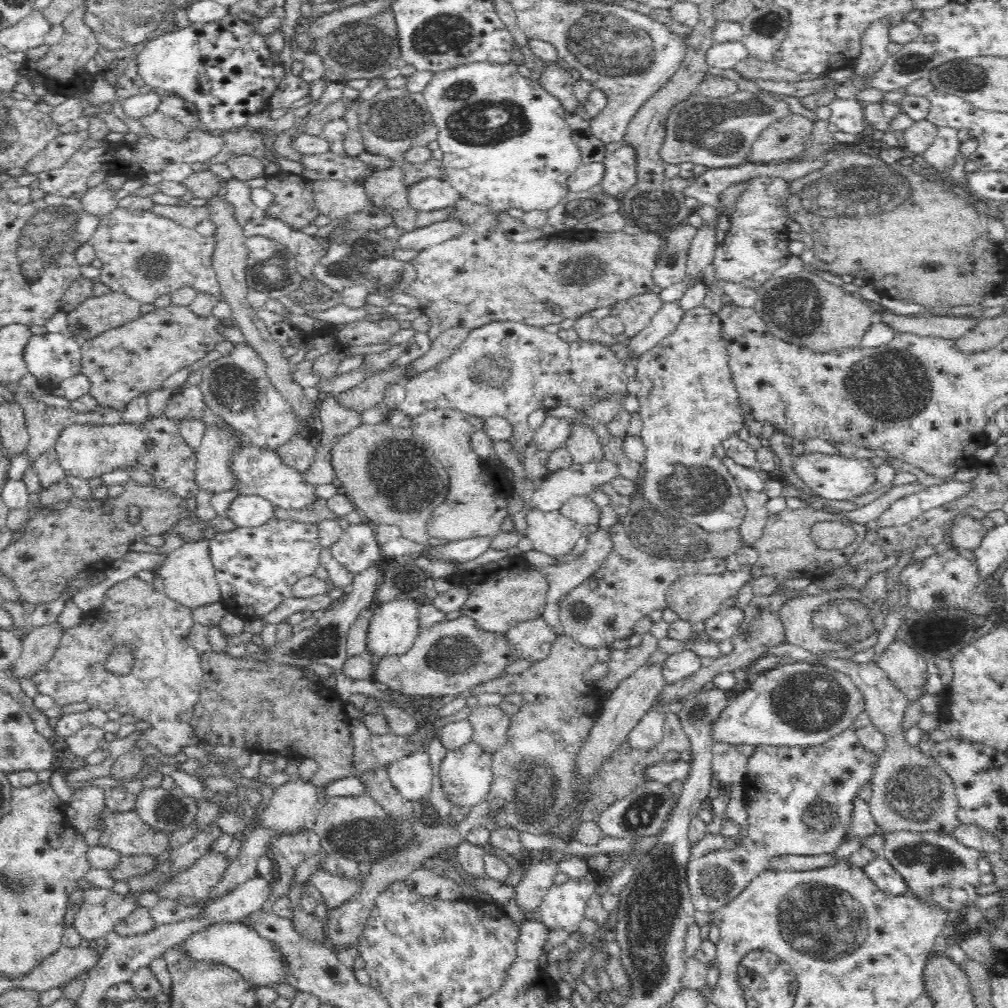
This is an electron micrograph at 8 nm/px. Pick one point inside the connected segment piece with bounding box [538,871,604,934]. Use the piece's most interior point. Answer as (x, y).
(563, 907)

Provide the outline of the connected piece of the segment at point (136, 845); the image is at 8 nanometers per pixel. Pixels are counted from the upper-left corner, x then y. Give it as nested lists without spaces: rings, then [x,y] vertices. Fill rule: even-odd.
[[[135,810],[128,812],[105,812],[102,816],[104,828],[100,831],[100,846],[111,848],[120,855],[160,856],[168,850],[168,838],[158,832],[158,829],[145,823]]]

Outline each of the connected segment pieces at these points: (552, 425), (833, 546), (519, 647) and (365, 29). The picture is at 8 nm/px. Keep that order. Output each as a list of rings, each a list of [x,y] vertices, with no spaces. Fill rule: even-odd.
[[[547,415],[543,424],[533,432],[532,441],[538,449],[550,452],[565,447],[571,428],[570,418],[558,418]]]
[[[822,521],[813,526],[810,538],[822,550],[840,550],[854,542],[856,531],[842,521]]]
[[[540,616],[517,622],[505,632],[505,641],[511,650],[516,651],[518,660],[537,662],[548,658],[550,647],[557,636]]]
[[[386,7],[379,13],[341,24],[324,38],[315,40],[310,50],[324,61],[325,72],[322,80],[326,84],[346,84],[356,78],[380,77],[387,70],[396,67],[398,59],[401,58],[399,40],[394,11],[391,7]]]

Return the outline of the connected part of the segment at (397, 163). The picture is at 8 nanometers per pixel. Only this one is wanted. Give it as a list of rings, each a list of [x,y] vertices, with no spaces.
[[[384,87],[375,97],[369,100],[359,100],[359,131],[365,146],[370,154],[377,154],[387,158],[392,167],[396,167],[404,173],[402,183],[406,192],[412,189],[414,184],[422,180],[439,179],[448,181],[443,162],[430,159],[426,162],[406,161],[406,152],[413,146],[427,146],[433,140],[437,140],[438,127],[431,118],[431,113],[426,108],[423,93],[413,94],[405,88]]]

